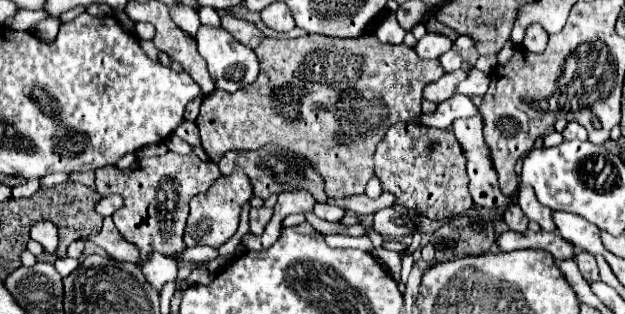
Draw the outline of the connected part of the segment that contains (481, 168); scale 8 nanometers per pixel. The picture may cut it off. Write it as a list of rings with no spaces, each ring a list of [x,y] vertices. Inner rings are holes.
[[[469,96],[469,99],[474,103],[474,106],[478,108],[478,114],[472,116],[472,118],[464,118],[464,120],[456,120],[454,122],[454,136],[456,140],[460,142],[462,150],[464,150],[464,156],[468,160],[468,178],[470,178],[470,194],[472,194],[472,200],[474,204],[478,206],[484,206],[484,208],[506,208],[512,204],[516,192],[512,196],[504,196],[498,188],[498,178],[496,178],[496,172],[490,164],[490,154],[488,154],[488,146],[484,142],[484,136],[482,136],[482,128],[484,128],[484,122],[482,122],[482,114],[480,114],[480,104],[482,104],[482,96]]]

